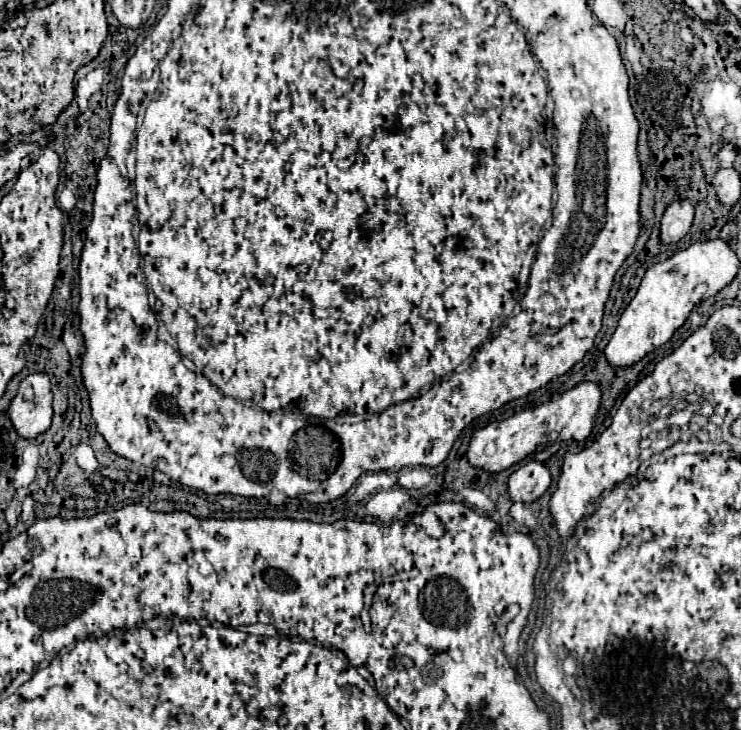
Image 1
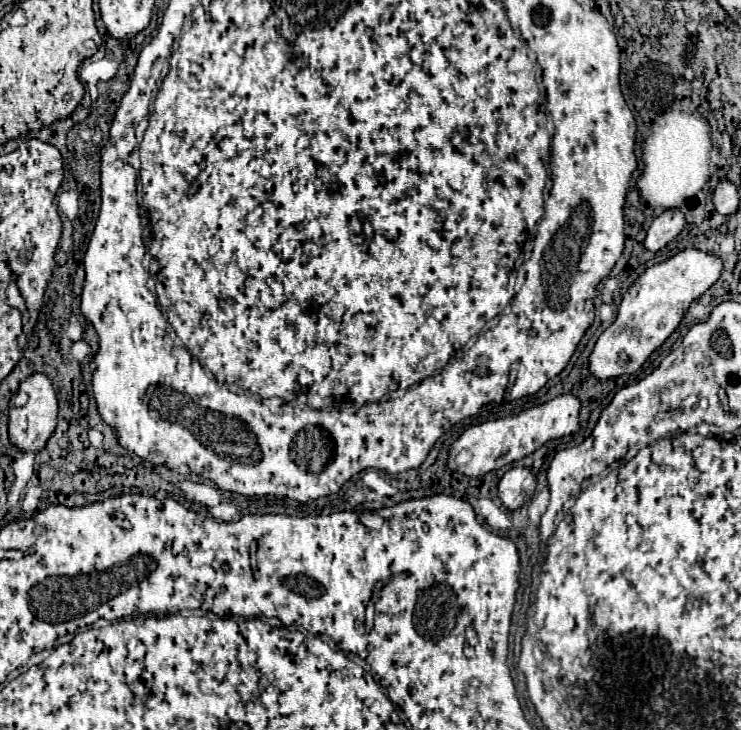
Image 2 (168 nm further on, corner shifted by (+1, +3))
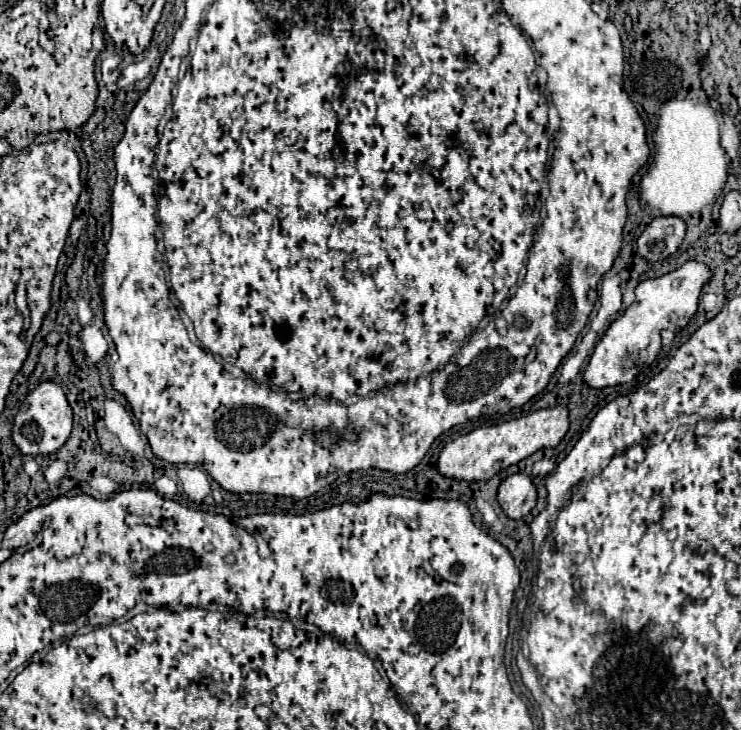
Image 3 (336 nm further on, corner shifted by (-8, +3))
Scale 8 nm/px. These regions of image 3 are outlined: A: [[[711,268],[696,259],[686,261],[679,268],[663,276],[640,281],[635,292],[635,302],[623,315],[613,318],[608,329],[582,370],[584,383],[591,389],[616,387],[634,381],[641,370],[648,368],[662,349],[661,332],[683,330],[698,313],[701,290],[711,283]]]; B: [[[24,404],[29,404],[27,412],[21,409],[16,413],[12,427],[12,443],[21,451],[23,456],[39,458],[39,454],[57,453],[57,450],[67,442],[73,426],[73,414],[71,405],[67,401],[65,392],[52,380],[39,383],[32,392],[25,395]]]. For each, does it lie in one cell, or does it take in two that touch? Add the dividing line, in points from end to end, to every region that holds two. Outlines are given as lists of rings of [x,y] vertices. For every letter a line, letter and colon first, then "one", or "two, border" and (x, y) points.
A: one
B: one

